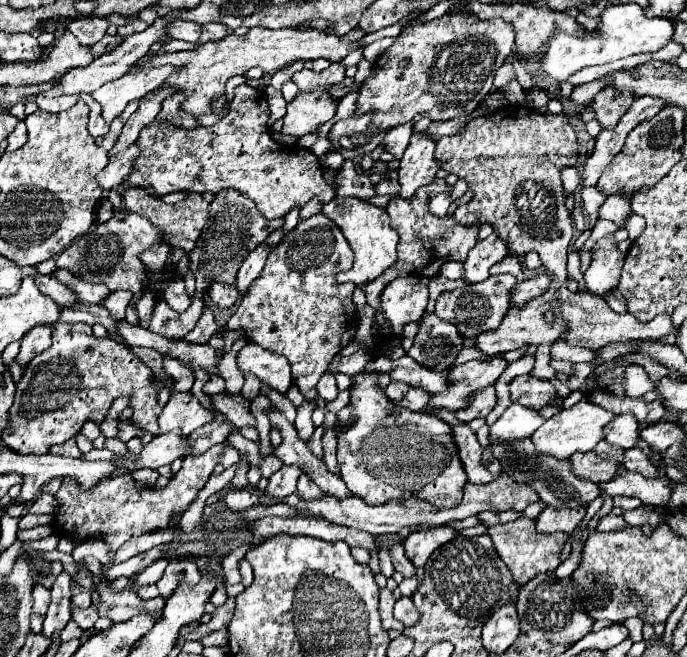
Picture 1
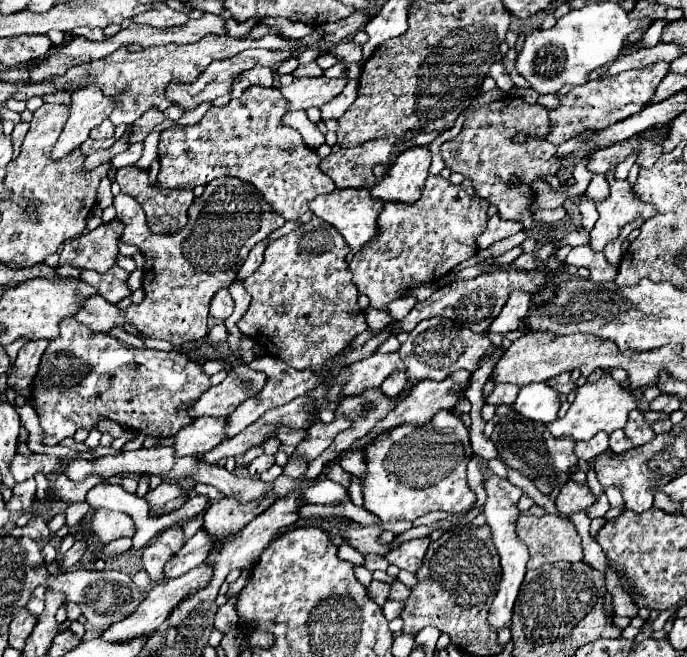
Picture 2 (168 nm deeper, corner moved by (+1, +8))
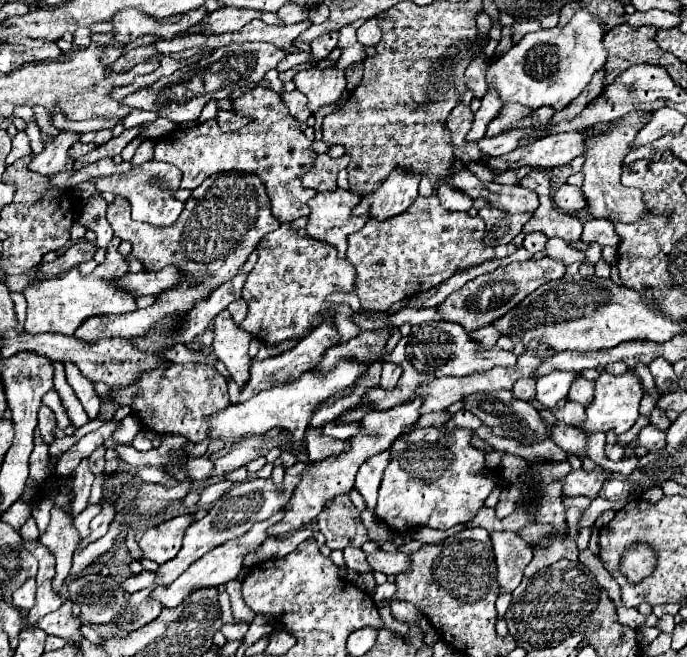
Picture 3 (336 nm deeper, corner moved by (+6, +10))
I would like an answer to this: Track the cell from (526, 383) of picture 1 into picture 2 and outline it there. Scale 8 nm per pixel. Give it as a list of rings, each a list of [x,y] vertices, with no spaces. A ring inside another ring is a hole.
[[[561,373],[559,377],[553,377],[553,379],[549,379],[549,381],[545,381],[547,385],[551,385],[555,391],[559,391],[559,393],[569,393],[569,391],[573,391],[577,385],[569,379],[569,373]]]

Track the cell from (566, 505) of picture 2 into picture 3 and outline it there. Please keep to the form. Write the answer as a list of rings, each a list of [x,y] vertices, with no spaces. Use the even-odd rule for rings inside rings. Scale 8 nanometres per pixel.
[[[596,467],[592,471],[584,471],[584,469],[572,469],[566,479],[564,479],[564,497],[578,497],[578,495],[586,495],[590,499],[598,497],[600,487],[604,485],[606,475],[602,467]]]

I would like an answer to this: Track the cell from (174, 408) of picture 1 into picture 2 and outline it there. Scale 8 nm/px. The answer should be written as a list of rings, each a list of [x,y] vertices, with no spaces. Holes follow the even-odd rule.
[[[247,365],[237,367],[237,375],[227,377],[223,383],[209,387],[197,401],[185,407],[191,417],[225,417],[233,407],[243,403],[251,393],[245,389],[245,381],[253,383],[253,391],[261,391],[265,385],[265,373],[253,371]]]

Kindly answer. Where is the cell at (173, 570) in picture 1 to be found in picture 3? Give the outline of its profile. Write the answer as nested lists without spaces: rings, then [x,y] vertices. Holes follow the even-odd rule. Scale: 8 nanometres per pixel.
[[[180,515],[166,523],[146,529],[138,541],[140,549],[144,551],[144,557],[156,561],[158,565],[176,557],[176,553],[182,547],[182,537],[194,521],[196,521],[194,515]]]

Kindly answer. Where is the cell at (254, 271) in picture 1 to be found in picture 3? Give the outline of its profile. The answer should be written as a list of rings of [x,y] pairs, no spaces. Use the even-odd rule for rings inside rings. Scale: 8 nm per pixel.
[[[236,299],[232,305],[228,305],[228,311],[232,313],[236,325],[240,325],[246,319],[246,315],[248,315],[248,305],[246,305],[244,299]]]

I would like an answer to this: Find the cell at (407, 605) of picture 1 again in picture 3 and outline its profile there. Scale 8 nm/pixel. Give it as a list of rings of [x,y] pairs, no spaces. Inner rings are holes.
[[[384,583],[384,585],[374,587],[372,593],[370,593],[370,597],[372,597],[376,603],[380,603],[380,601],[390,599],[394,593],[396,593],[396,585],[394,585],[394,583]]]

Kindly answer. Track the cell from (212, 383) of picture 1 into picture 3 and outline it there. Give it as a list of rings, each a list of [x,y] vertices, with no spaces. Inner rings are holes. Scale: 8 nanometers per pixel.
[[[172,363],[168,369],[152,369],[144,373],[144,377],[130,387],[116,389],[116,401],[120,405],[134,407],[134,415],[140,415],[142,429],[156,431],[160,435],[180,433],[192,443],[200,443],[208,439],[210,425],[206,417],[230,407],[228,401],[228,385],[224,377],[216,371],[214,365],[196,365],[196,363]]]

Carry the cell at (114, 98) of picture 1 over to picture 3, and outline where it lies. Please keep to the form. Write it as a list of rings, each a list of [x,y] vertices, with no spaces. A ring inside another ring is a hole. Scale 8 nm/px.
[[[62,131],[52,143],[48,143],[44,147],[44,151],[40,155],[34,155],[34,159],[30,161],[30,169],[44,175],[44,177],[52,177],[56,173],[70,171],[74,165],[74,159],[68,155],[68,149],[78,139],[80,139],[78,133]]]

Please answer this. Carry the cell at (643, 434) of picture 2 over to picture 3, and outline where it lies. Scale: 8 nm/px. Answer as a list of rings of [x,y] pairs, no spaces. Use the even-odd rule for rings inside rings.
[[[646,425],[640,433],[638,433],[638,445],[646,447],[648,451],[658,451],[666,447],[666,433],[656,429],[654,425]]]

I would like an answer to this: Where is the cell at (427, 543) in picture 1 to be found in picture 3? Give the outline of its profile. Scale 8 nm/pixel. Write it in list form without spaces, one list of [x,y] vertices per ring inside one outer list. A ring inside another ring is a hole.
[[[376,551],[372,555],[366,557],[368,565],[372,567],[372,571],[380,571],[384,575],[398,575],[410,569],[410,561],[406,553],[386,553],[386,551]]]

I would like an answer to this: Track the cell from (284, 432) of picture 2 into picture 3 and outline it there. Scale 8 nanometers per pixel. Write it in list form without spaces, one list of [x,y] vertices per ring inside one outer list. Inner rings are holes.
[[[308,429],[308,451],[310,451],[310,461],[324,461],[328,457],[337,456],[350,447],[348,440],[334,439],[334,437],[320,437],[318,429]]]

